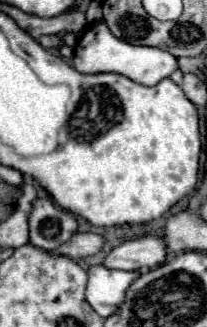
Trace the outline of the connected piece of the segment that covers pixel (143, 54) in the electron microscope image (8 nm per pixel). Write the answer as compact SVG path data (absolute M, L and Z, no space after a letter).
M103 21L89 25L83 35L77 41L75 47L75 57L73 57L73 67L79 73L85 75L95 75L95 73L121 73L135 83L141 85L157 85L161 79L169 77L177 69L177 59L165 51L165 49L155 49L155 47L139 47L139 45L129 45L125 41L119 41Z

